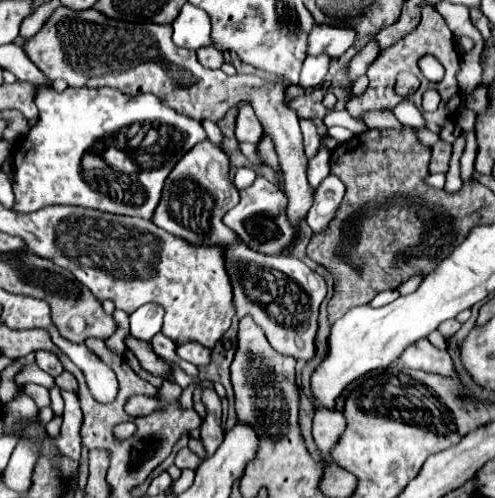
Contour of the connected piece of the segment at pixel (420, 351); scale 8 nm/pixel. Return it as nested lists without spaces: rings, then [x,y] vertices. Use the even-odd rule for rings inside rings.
[[[427,338],[407,346],[403,350],[403,354],[399,356],[399,360],[409,368],[419,368],[419,370],[427,370],[427,372],[455,378],[453,360],[451,360],[449,352],[435,348]]]

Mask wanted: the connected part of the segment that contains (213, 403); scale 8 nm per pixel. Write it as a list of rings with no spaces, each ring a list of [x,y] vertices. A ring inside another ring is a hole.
[[[213,388],[202,389],[202,402],[205,406],[205,422],[200,426],[200,440],[204,445],[207,457],[212,454],[212,448],[217,448],[223,442],[221,400]]]

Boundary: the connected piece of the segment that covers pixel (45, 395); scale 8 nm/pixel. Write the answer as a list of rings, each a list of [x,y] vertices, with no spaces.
[[[27,384],[25,386],[25,392],[35,400],[35,404],[39,408],[45,408],[51,404],[51,398],[49,398],[49,390],[43,388],[43,386],[37,386],[37,384]]]

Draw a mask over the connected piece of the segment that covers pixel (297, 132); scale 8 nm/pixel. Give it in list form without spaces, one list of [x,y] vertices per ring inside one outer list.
[[[57,8],[53,12],[53,16],[45,22],[45,26],[31,38],[31,40],[23,40],[17,38],[15,44],[21,46],[25,50],[25,54],[31,58],[31,62],[51,80],[65,80],[71,86],[85,86],[89,84],[89,80],[93,78],[103,78],[105,74],[119,74],[119,68],[137,68],[137,94],[143,92],[151,92],[155,96],[159,96],[165,104],[173,106],[173,110],[191,116],[193,120],[221,120],[225,116],[225,112],[231,106],[237,106],[237,102],[247,100],[253,104],[257,118],[261,118],[261,124],[265,126],[267,132],[271,132],[271,138],[275,142],[275,152],[279,156],[281,168],[283,168],[283,176],[285,176],[285,196],[289,200],[287,204],[287,218],[291,222],[291,226],[295,228],[295,244],[299,240],[301,234],[301,222],[307,218],[307,212],[313,204],[313,192],[315,188],[307,182],[307,156],[303,152],[303,138],[301,138],[301,128],[299,128],[299,116],[291,106],[285,106],[285,90],[289,88],[289,80],[287,78],[275,78],[275,80],[265,80],[259,76],[227,76],[223,74],[223,70],[211,70],[211,68],[203,68],[197,62],[197,54],[195,50],[187,50],[187,48],[179,48],[173,44],[171,40],[173,28],[171,24],[133,24],[133,22],[123,22],[123,20],[107,20],[103,14],[95,12],[95,10],[71,10],[71,8]]]

